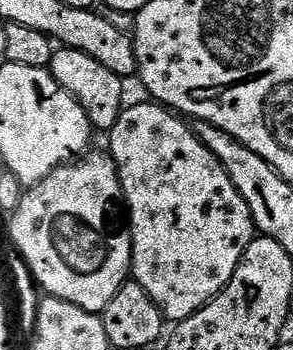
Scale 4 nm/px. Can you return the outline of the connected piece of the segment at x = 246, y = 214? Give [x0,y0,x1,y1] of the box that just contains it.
[107,101,255,325]

